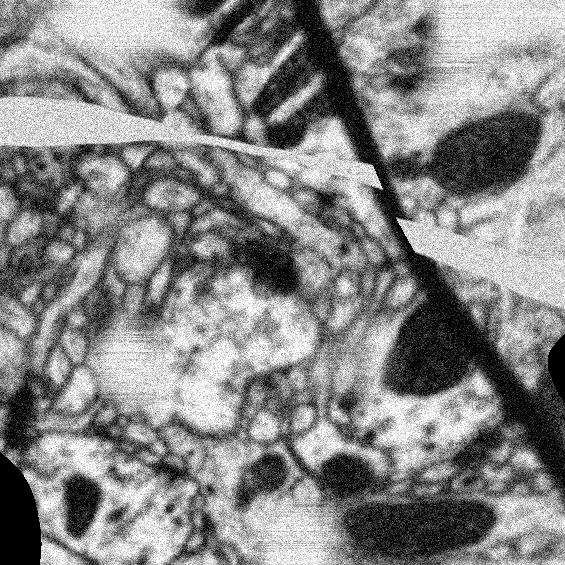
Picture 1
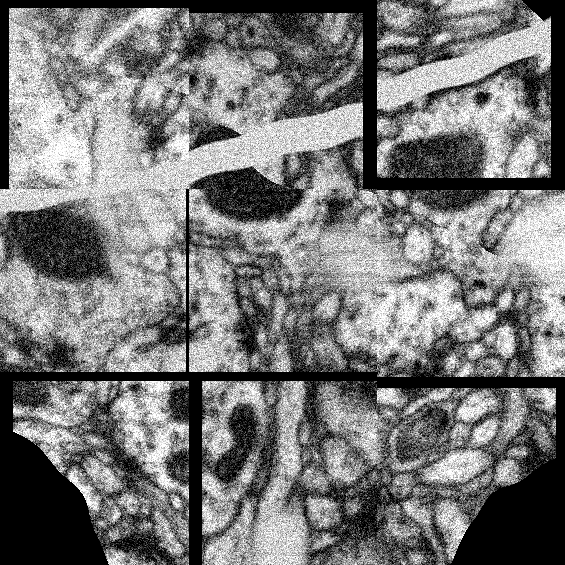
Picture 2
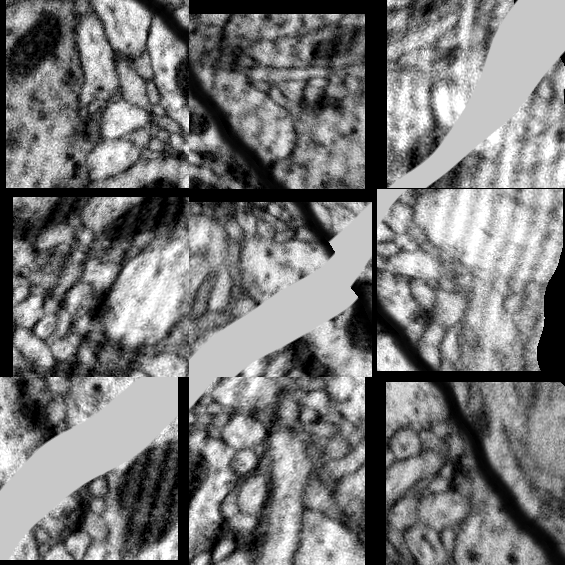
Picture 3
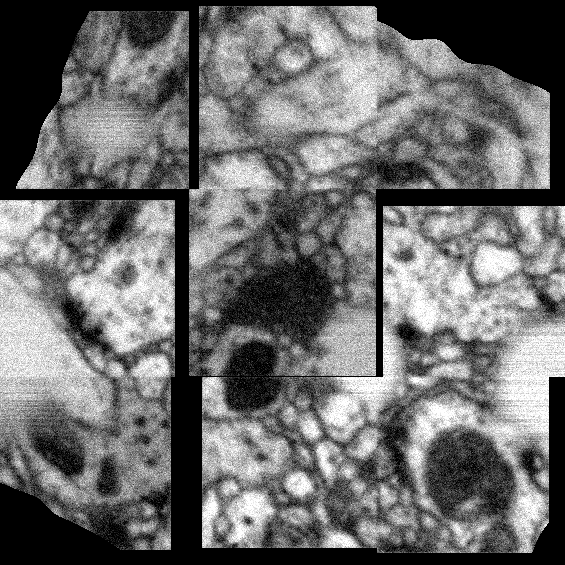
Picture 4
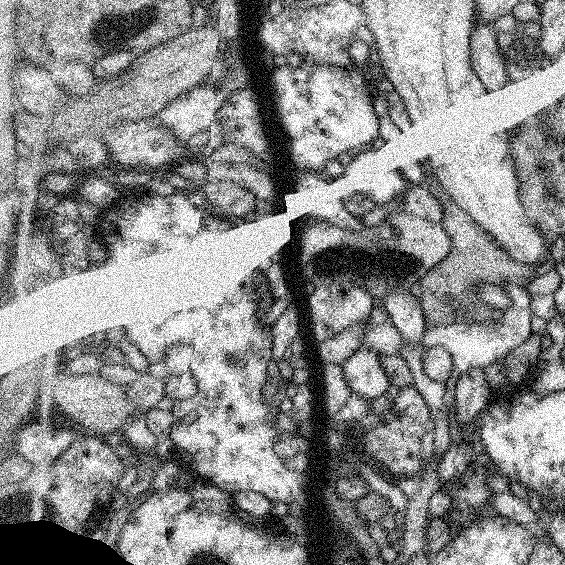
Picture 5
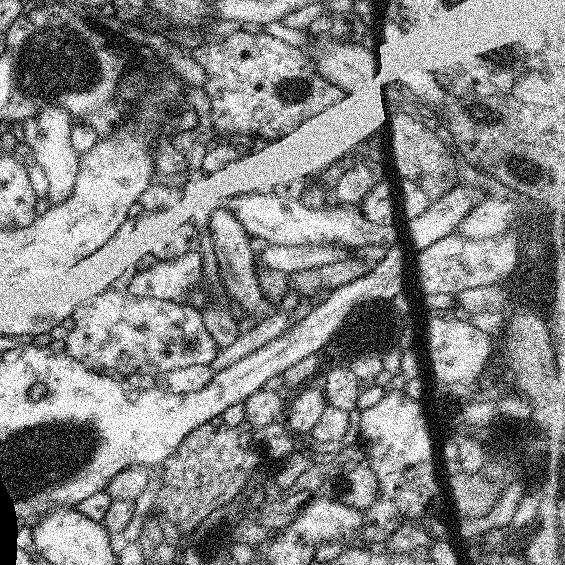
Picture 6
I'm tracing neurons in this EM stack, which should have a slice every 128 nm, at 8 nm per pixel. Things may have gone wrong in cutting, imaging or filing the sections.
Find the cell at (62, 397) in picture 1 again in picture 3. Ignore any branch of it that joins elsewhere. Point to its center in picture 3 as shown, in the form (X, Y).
(27, 313)

